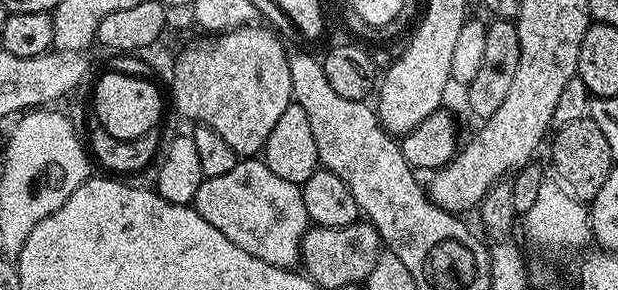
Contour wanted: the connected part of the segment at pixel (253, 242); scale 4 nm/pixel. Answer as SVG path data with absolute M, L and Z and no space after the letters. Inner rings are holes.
M240 159L229 174L204 178L193 207L209 226L217 226L217 230L221 230L233 246L241 246L245 254L278 268L294 269L300 263L299 251L309 227L303 189L293 182L285 182L285 178L277 178L262 159L251 159Z

